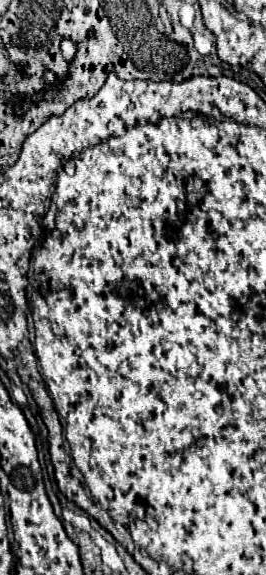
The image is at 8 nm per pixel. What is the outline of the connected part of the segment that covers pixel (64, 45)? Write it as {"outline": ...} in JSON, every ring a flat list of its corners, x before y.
{"outline":[[61,38,61,56,65,58,67,64,73,64,75,54,77,54,77,50,75,50,75,42,73,42,71,38]]}

